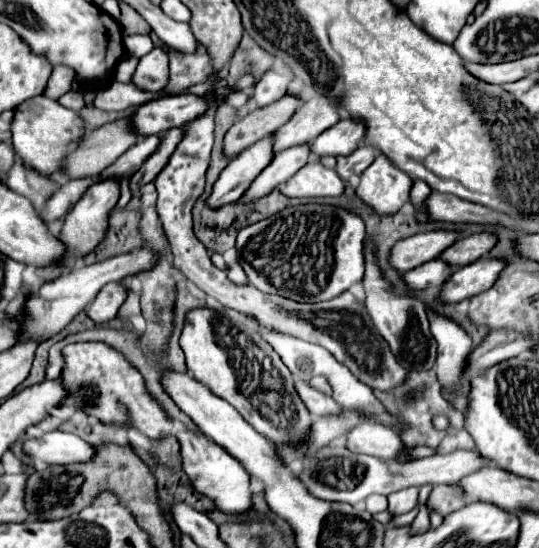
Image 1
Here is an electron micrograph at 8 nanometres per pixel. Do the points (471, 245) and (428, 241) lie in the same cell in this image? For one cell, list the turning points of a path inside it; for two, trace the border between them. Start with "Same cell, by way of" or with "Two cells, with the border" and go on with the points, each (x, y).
Two cells, with the border (437, 259), (437, 256), (445, 248), (454, 244), (458, 237), (460, 237)

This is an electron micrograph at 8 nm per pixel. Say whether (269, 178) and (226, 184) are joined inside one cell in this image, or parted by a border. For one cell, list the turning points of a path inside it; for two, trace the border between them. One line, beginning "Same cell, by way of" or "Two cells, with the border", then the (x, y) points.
Two cells, with the border (237, 203), (237, 200), (249, 188), (251, 182), (271, 163), (274, 155)

